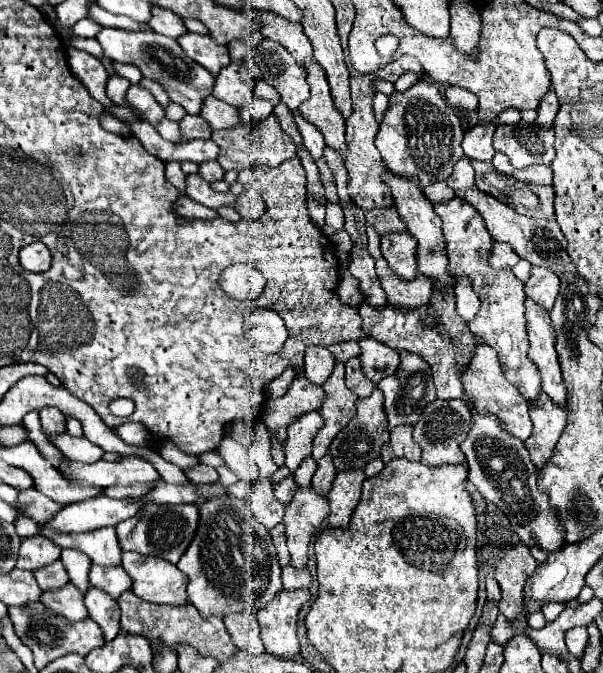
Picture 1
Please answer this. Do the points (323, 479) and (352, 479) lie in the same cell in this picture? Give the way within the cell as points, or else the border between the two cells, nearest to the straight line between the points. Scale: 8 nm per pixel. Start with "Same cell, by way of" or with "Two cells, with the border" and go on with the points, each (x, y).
Two cells, with the border (327, 495), (329, 493), (329, 490), (331, 490), (331, 488), (333, 487), (333, 482), (335, 481), (338, 472)

